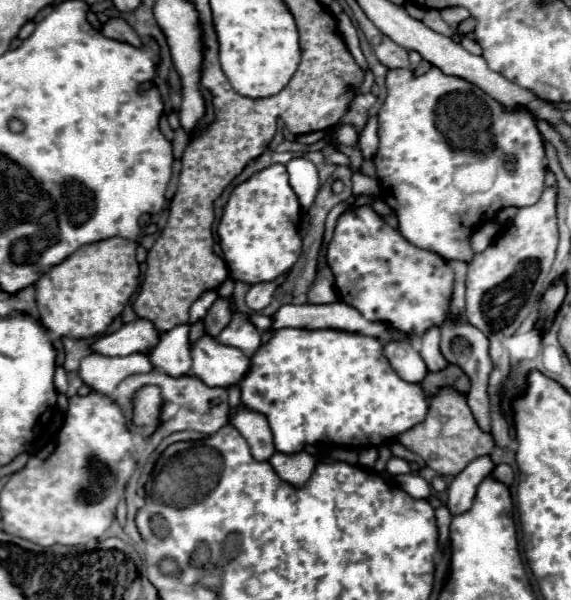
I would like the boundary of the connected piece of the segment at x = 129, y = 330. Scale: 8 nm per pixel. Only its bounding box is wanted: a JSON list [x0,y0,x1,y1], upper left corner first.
[91,319,159,357]

